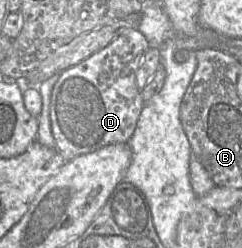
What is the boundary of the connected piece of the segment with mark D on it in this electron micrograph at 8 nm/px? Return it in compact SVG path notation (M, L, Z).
M138 29L126 30L119 37L115 38L108 46L94 53L79 64L70 67L59 74L58 80L55 83L50 102L50 121L52 134L55 140L56 150L62 155L66 162L83 154L95 152L107 145L116 143L128 143L135 131L137 121L144 107L141 90L136 85L136 72L141 65L141 62L149 49L149 44L145 36Z

